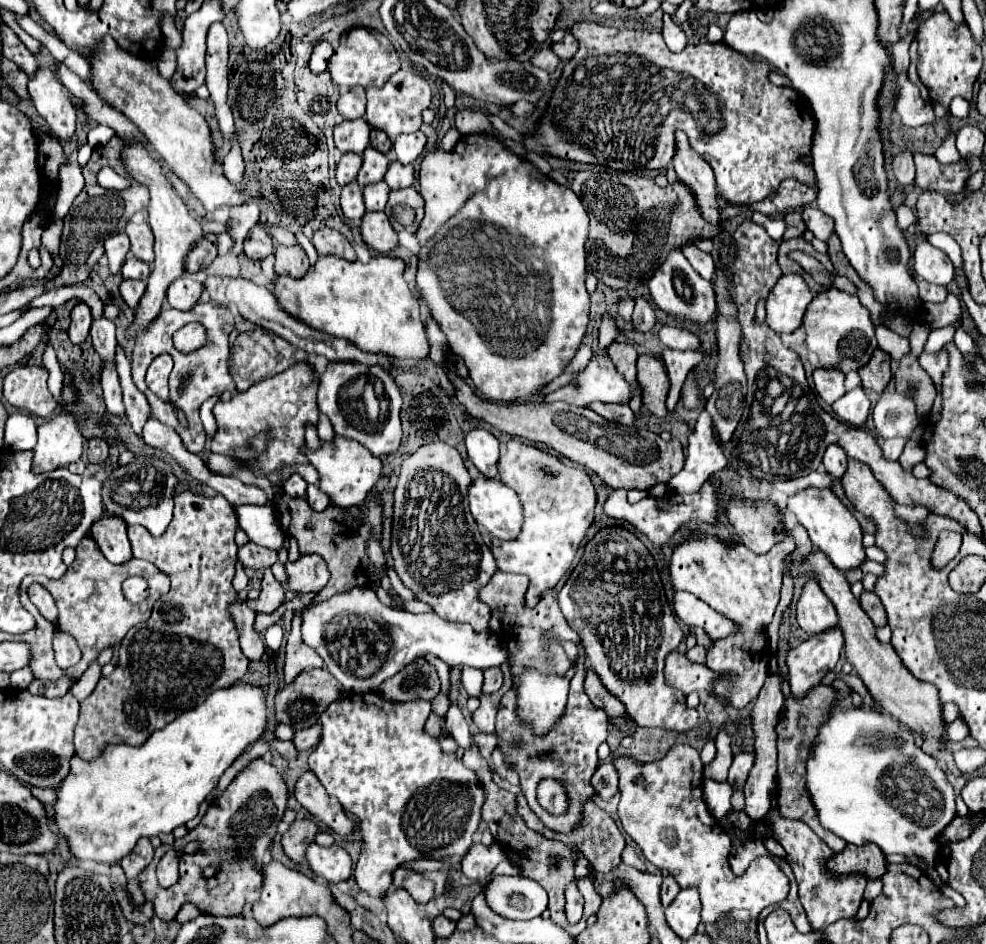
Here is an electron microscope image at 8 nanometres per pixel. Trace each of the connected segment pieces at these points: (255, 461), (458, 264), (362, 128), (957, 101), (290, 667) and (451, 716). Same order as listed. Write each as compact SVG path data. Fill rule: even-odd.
M299 361L285 373L279 373L277 377L269 377L249 387L243 393L235 393L231 401L217 403L213 409L217 431L211 441L211 451L231 457L243 457L243 459L251 457L251 461L247 461L249 469L255 475L263 475L263 477L279 471L283 465L305 463L307 459L301 455L301 445L305 441L305 423L307 421L317 423L319 419L319 411L315 403L317 383L319 383L319 375L309 365L305 365L305 361ZM263 431L273 433L267 453L249 455L247 441Z
M463 135L451 153L445 153L441 149L427 153L421 163L419 183L421 183L419 193L425 199L425 217L417 231L421 243L417 287L421 297L427 299L431 315L447 335L451 351L463 357L469 369L469 377L473 379L475 387L483 393L485 399L495 403L511 403L523 397L531 397L533 393L537 393L537 389L541 389L543 385L547 385L549 381L553 381L563 373L565 365L575 355L587 331L589 323L589 293L585 289L585 241L589 233L587 211L583 209L579 197L569 187L553 183L527 159L511 153L495 135Z
M365 119L343 121L335 127L335 145L341 153L359 153L363 155L365 147L369 145L371 127Z
M955 97L949 105L949 111L953 117L961 119L961 117L967 117L969 115L969 103L963 99L963 97Z
M301 611L293 617L293 629L287 637L287 649L285 649L285 683L291 683L303 669L309 667L323 667L323 661L315 649L309 649L309 645L301 639Z
M451 703L447 715L445 715L445 733L449 733L459 747L467 747L471 743L471 729L457 705Z

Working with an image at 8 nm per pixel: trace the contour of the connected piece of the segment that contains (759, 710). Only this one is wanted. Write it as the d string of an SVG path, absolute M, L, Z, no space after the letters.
M769 675L765 679L765 685L755 701L755 707L751 711L751 727L753 727L753 735L755 735L755 765L749 773L749 779L745 783L745 813L753 819L759 821L767 815L767 811L771 809L771 801L769 801L769 791L775 787L777 781L777 749L775 749L775 725L779 721L779 711L783 705L783 693L781 693L781 685L779 685L779 677Z

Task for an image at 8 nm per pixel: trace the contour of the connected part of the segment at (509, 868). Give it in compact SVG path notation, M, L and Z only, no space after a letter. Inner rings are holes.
M503 861L503 863L499 863L495 869L493 869L493 873L489 873L491 877L497 877L497 875L517 875L519 873L519 867L515 865L515 863L511 863L511 861Z

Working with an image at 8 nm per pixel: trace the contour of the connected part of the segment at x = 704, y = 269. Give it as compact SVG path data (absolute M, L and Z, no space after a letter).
M693 243L685 245L683 249L683 255L689 259L689 263L693 265L693 269L707 281L713 279L715 271L717 271L717 263L715 263L715 257L709 255L709 253L703 253L701 249L697 249Z

